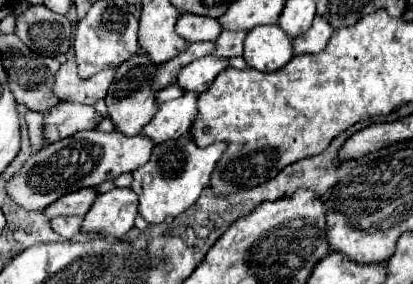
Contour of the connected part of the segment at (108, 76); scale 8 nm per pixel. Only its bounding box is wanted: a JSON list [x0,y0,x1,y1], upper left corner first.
[53,59,115,105]

